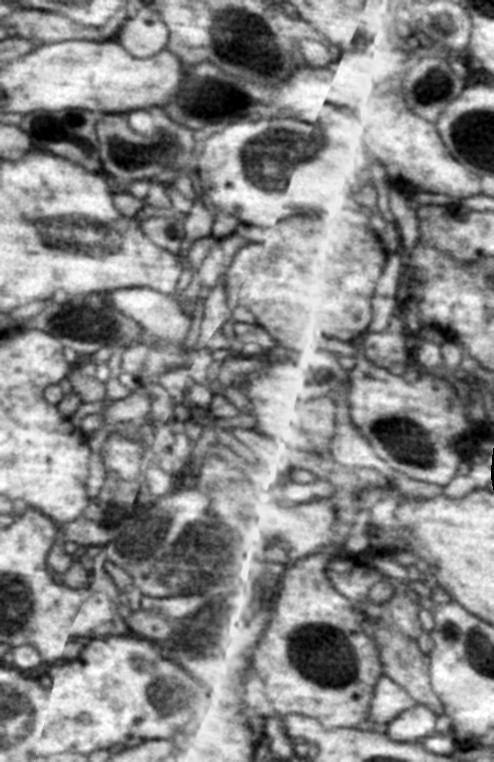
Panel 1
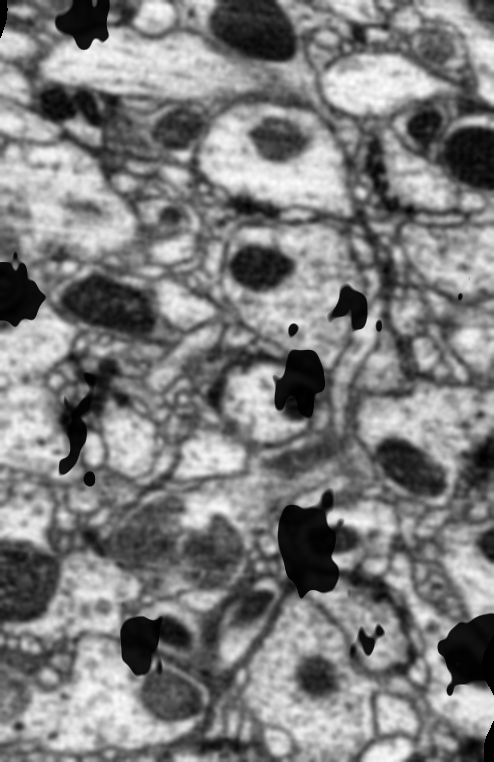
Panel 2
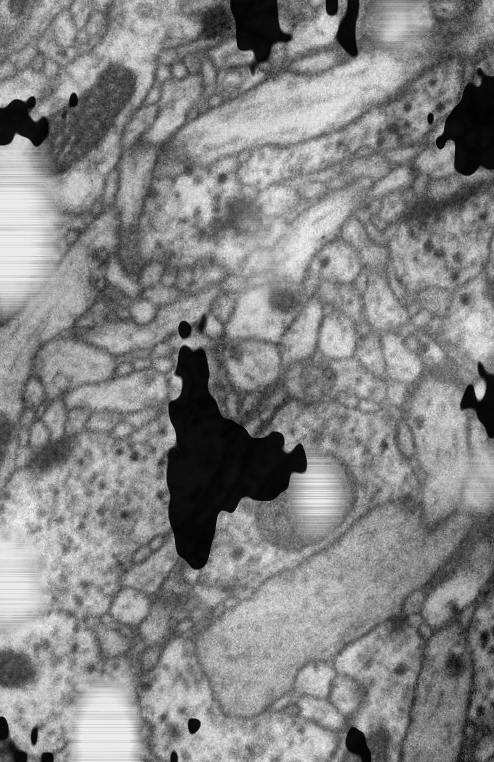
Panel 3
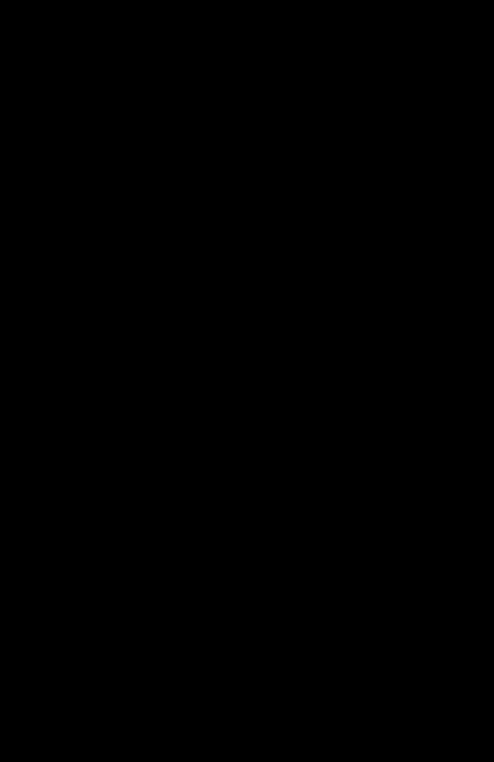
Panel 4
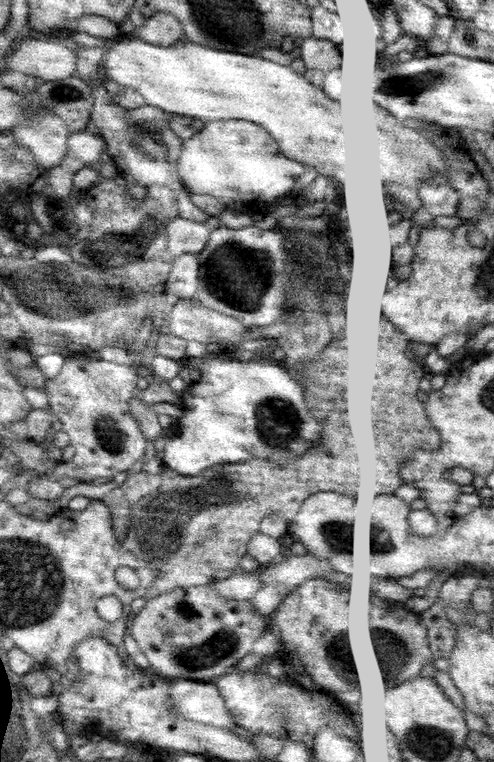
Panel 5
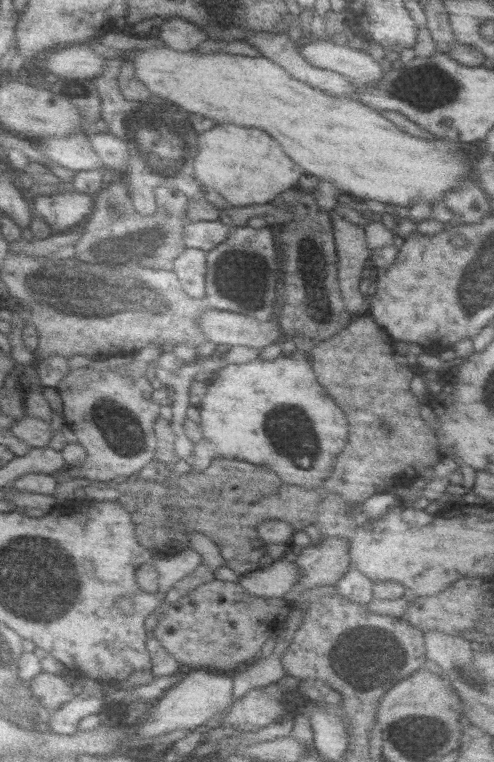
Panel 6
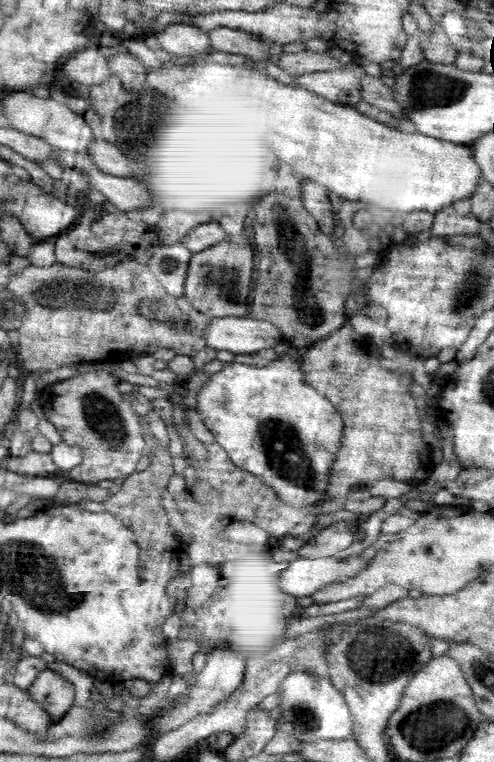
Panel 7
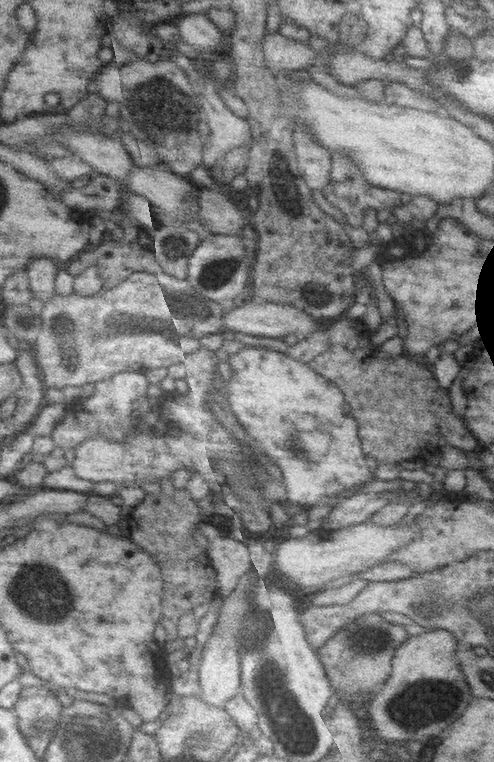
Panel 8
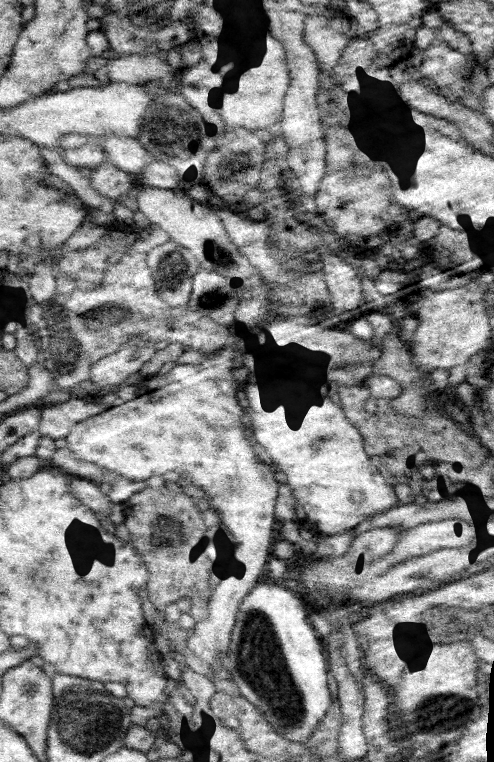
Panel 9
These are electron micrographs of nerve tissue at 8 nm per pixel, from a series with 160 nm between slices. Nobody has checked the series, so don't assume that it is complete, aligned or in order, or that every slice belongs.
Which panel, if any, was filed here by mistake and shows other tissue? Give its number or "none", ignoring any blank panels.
3

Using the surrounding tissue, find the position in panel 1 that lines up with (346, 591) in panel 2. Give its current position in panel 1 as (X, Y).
(353, 571)

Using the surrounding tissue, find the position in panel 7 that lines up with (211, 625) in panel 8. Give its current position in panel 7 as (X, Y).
(218, 607)

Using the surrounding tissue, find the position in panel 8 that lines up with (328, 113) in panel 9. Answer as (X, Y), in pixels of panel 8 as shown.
(323, 97)

